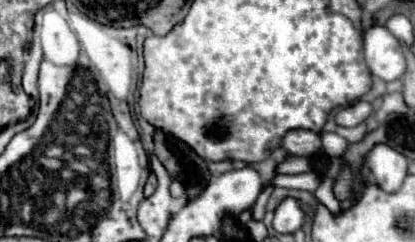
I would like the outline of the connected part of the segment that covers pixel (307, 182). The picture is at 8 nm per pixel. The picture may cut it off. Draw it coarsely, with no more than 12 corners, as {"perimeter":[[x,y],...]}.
{"perimeter":[[315,171],[279,174],[268,184],[314,193],[320,184]]}

